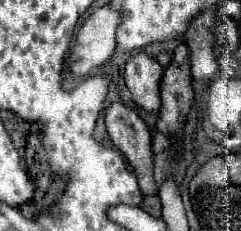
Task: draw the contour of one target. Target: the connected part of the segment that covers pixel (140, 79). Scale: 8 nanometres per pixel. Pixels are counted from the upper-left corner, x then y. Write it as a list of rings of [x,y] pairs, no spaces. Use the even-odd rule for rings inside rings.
[[[136,52],[126,62],[124,82],[128,90],[132,92],[132,98],[138,106],[146,110],[158,110],[160,108],[160,78],[162,78],[162,66],[156,58],[148,56],[146,52]]]

